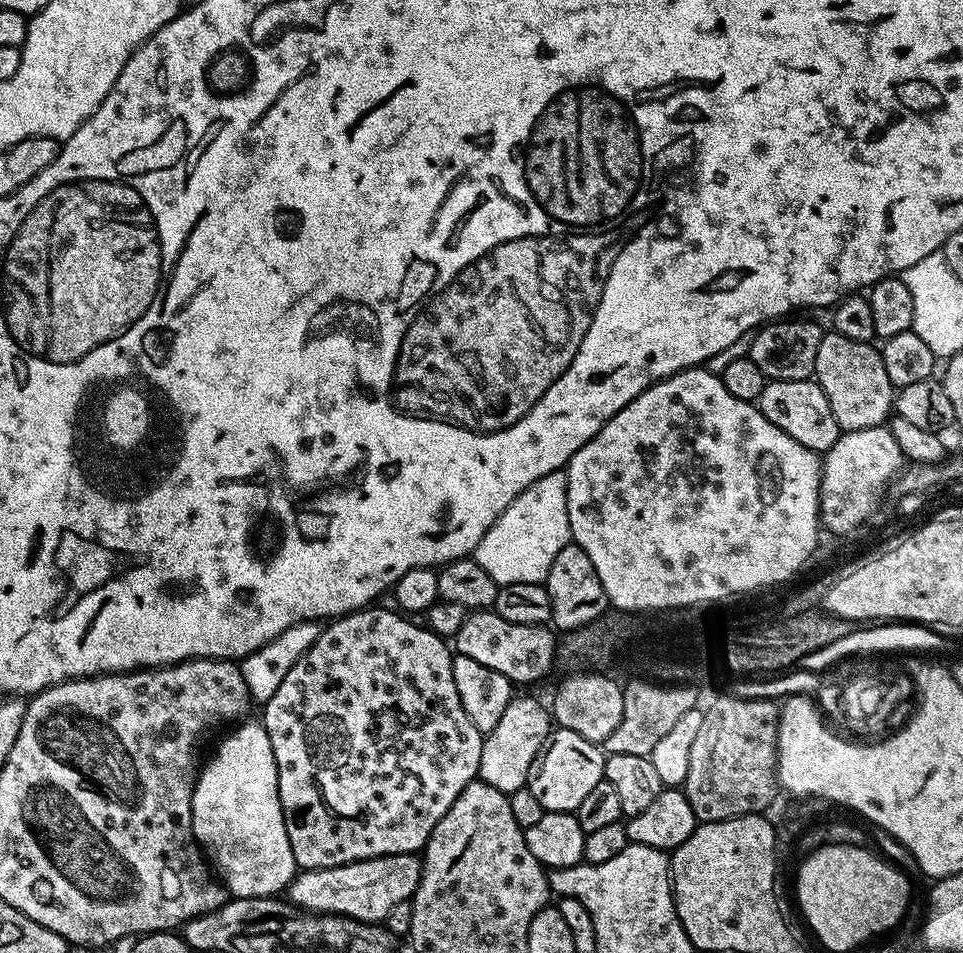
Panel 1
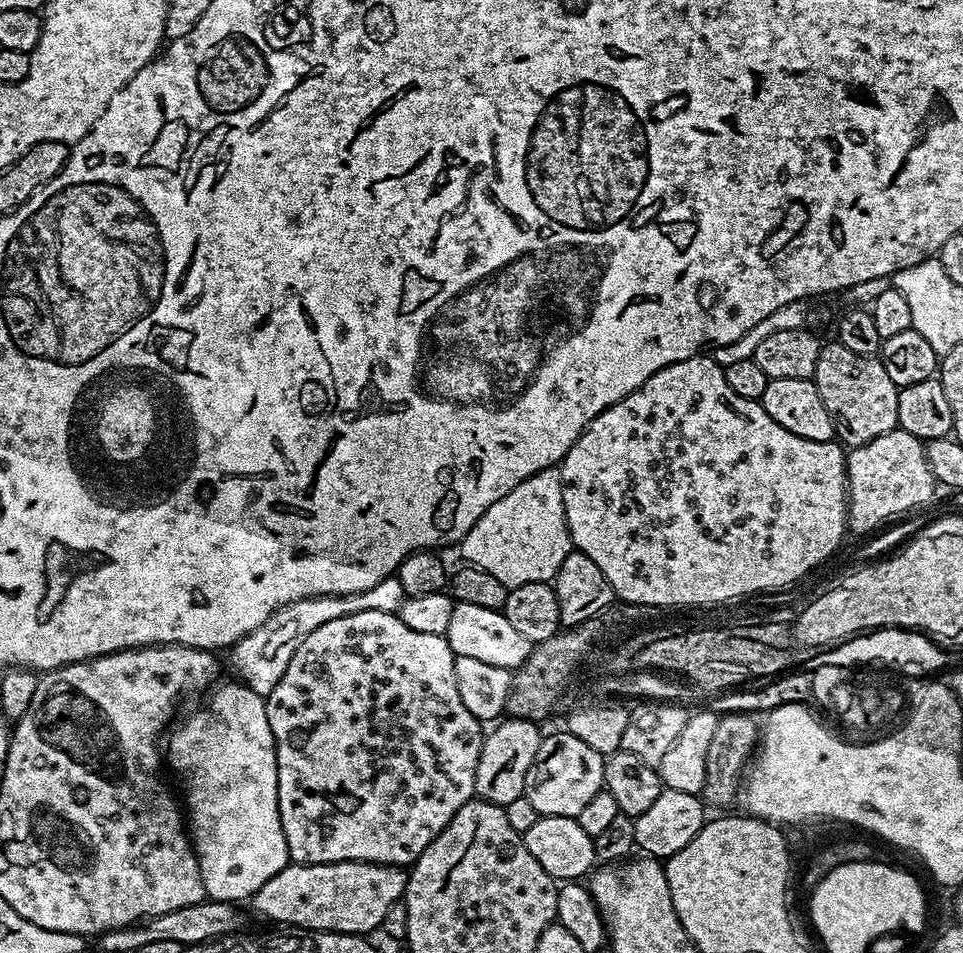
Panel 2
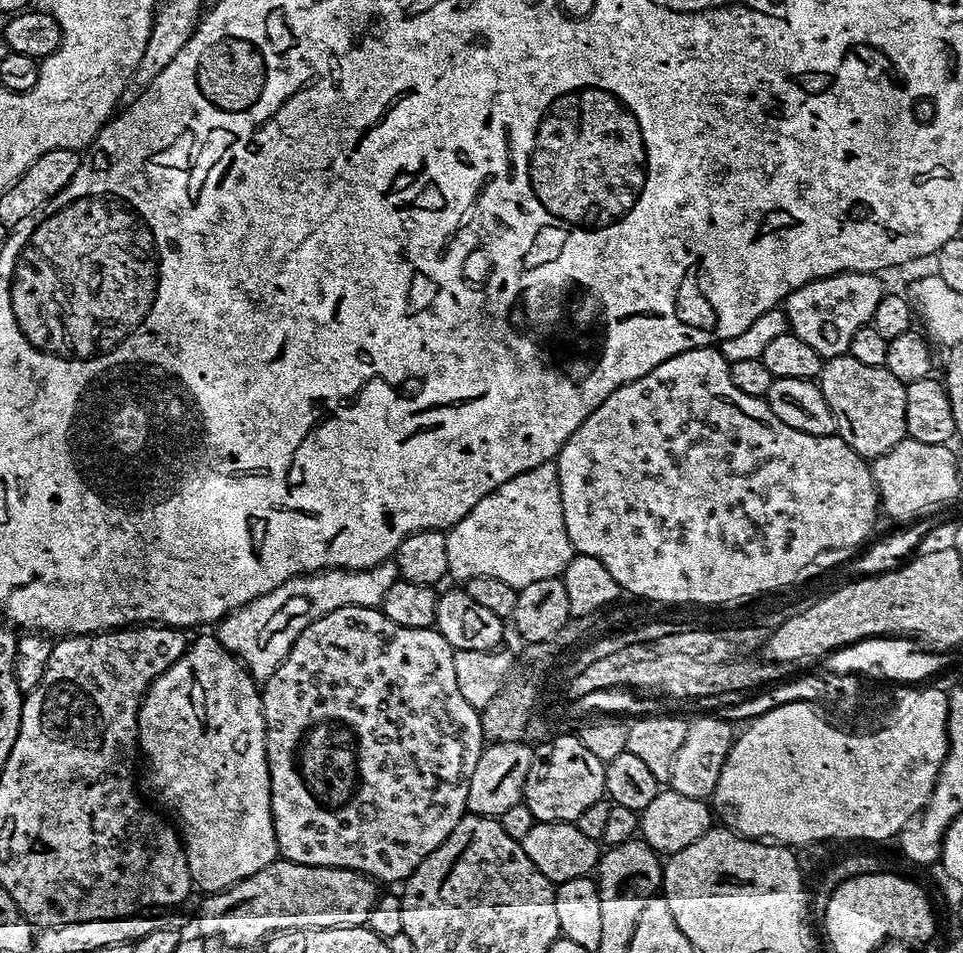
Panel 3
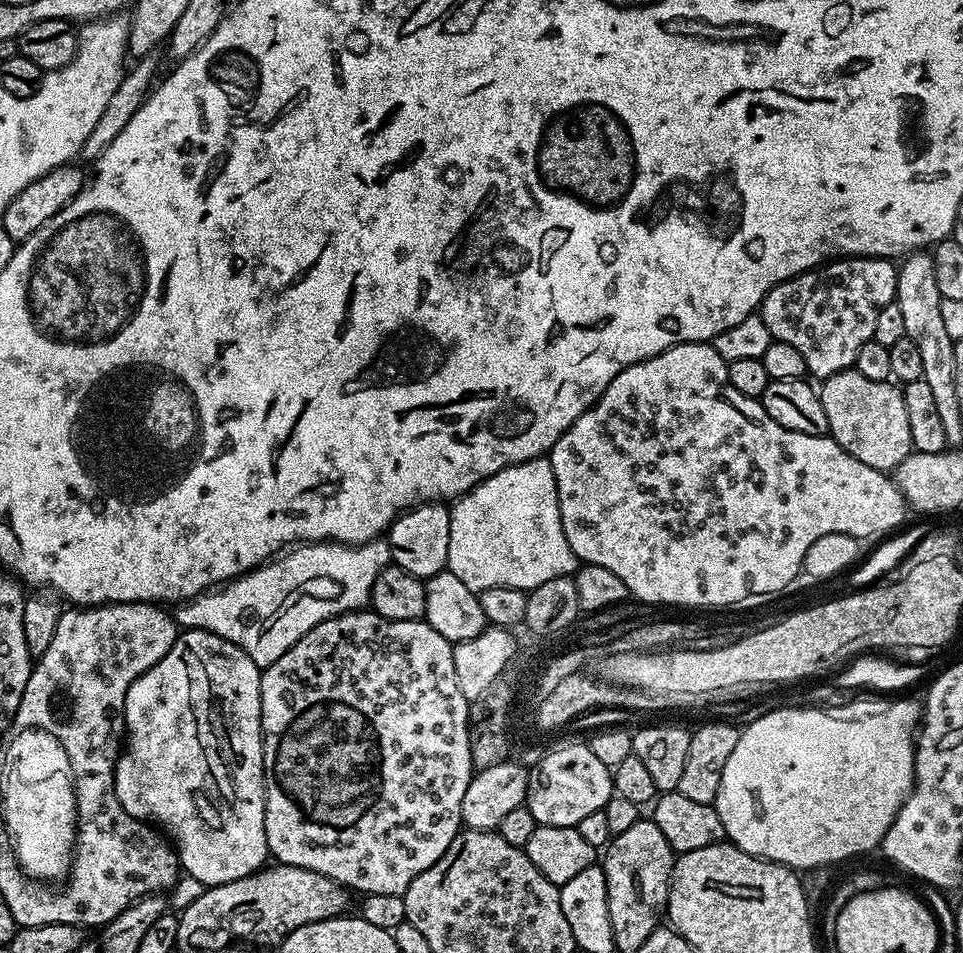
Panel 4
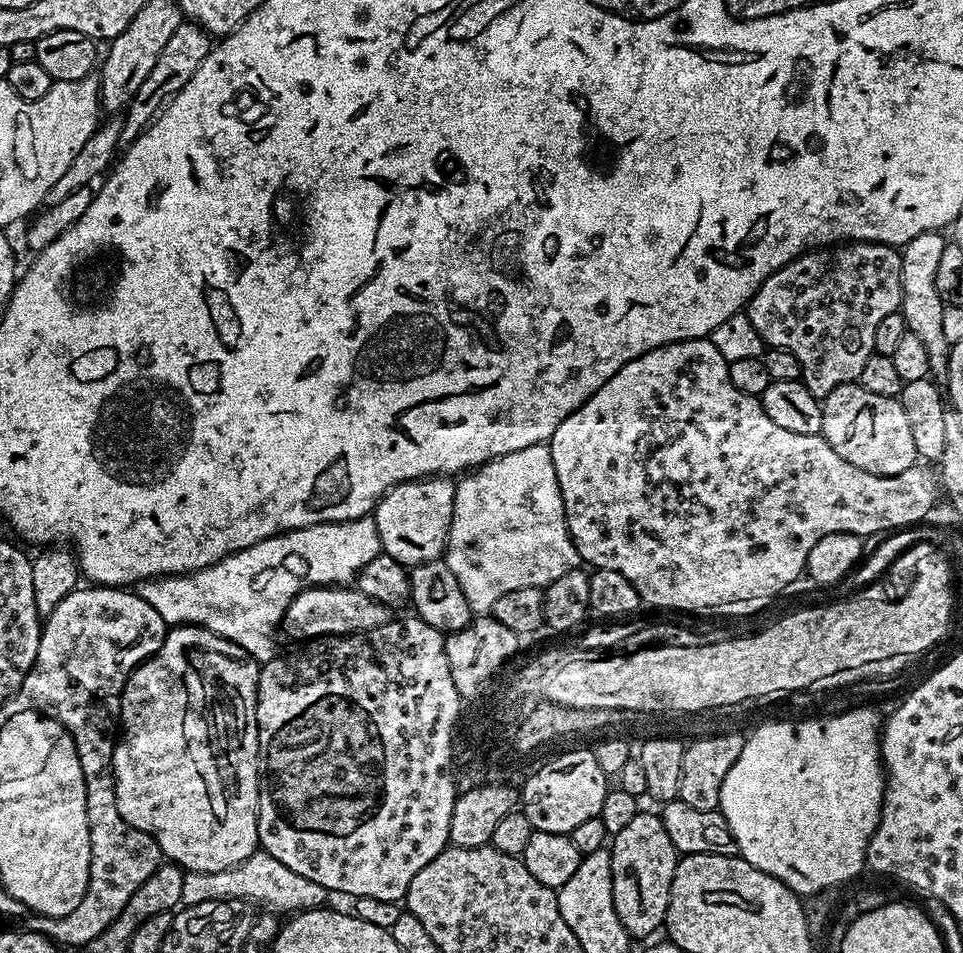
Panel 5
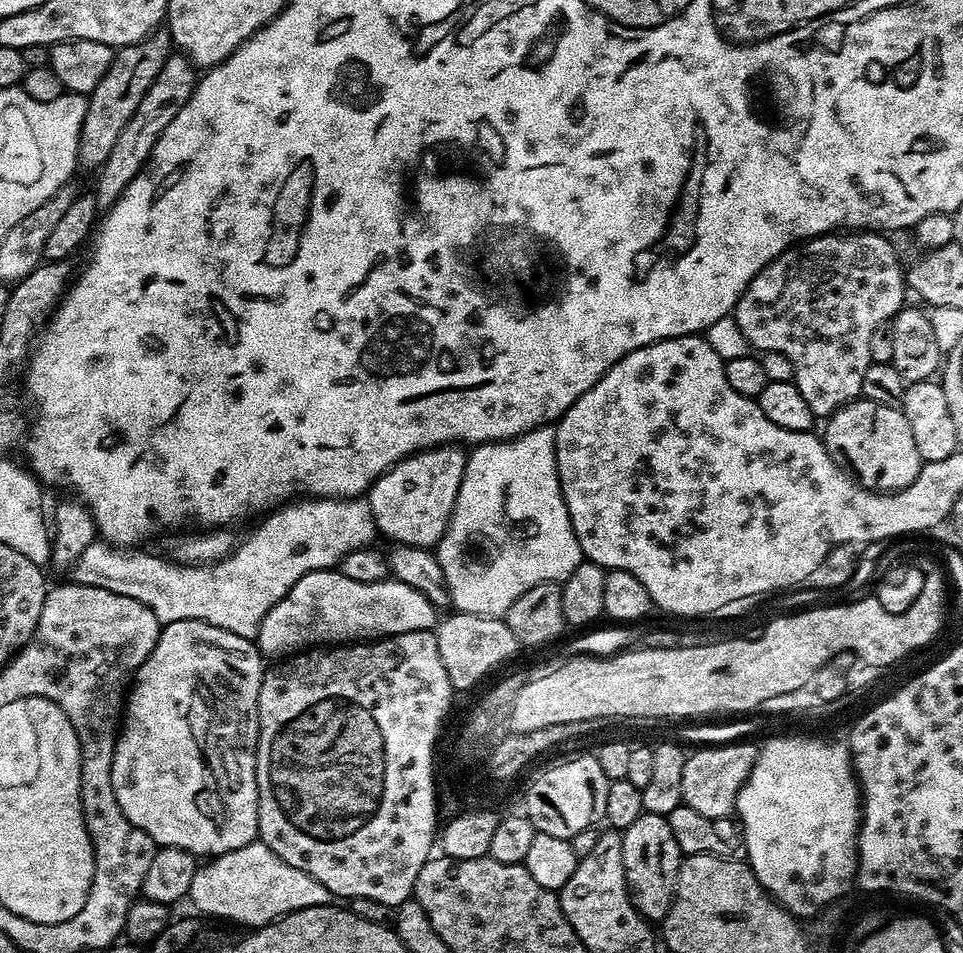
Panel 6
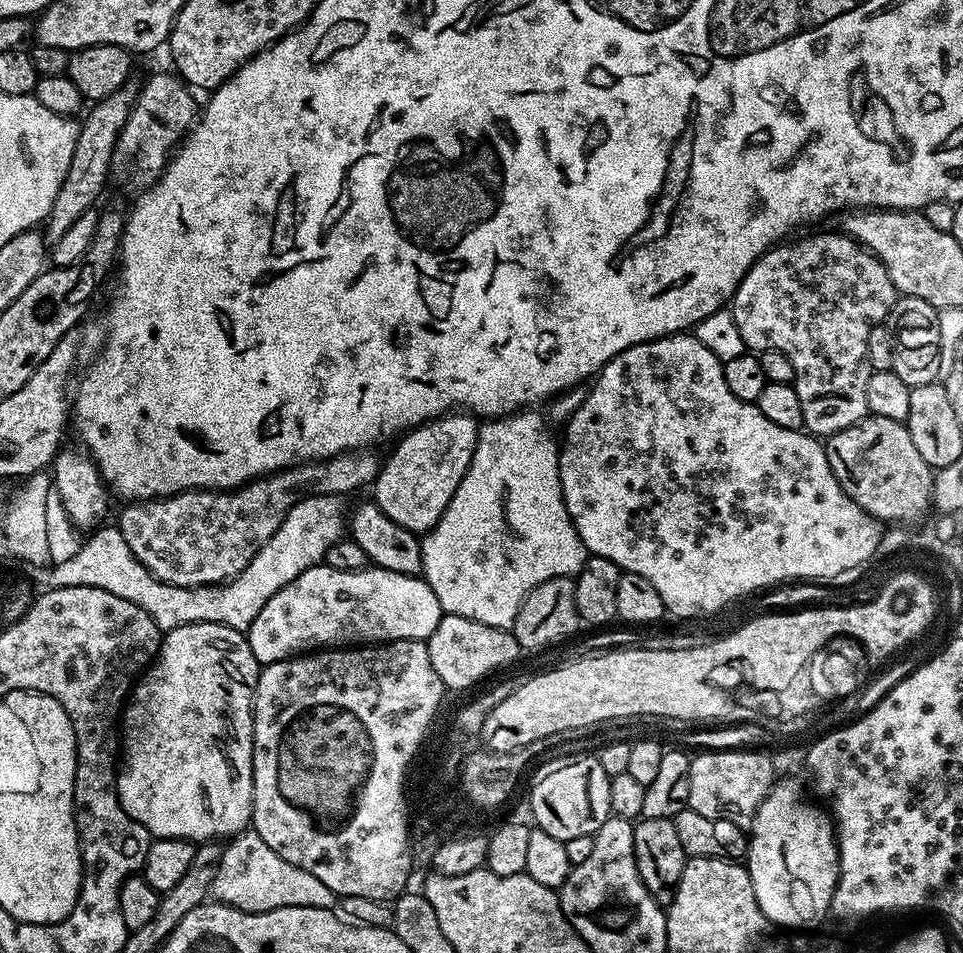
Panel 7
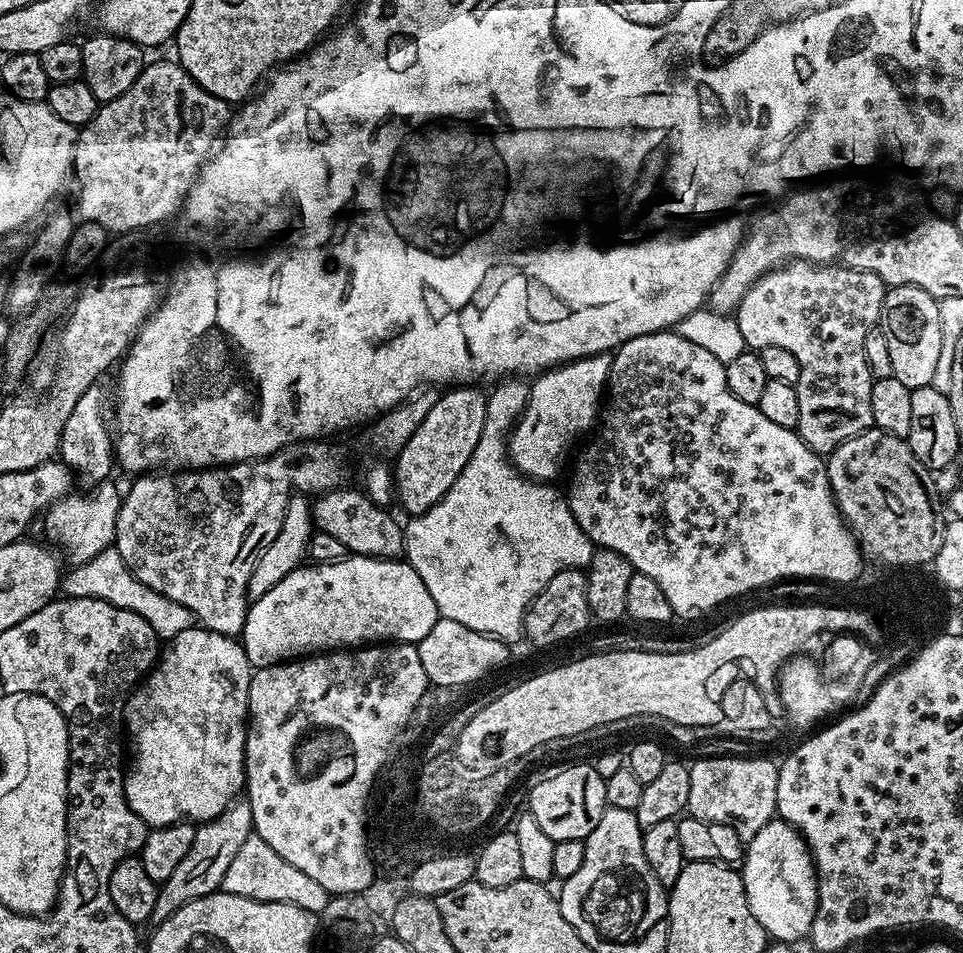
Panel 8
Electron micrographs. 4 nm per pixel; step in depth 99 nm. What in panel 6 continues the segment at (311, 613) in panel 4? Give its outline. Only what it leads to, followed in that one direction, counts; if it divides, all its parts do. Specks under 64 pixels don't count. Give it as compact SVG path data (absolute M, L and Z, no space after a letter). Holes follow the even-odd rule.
M304 498L265 515L263 520L264 524L258 525L241 544L239 541L233 547L229 556L215 564L178 564L169 562L163 555L151 556L148 552L97 542L82 550L82 558L72 565L70 576L75 583L98 586L142 602L142 606L159 618L161 625L179 620L201 620L222 630L230 630L230 634L255 638L262 618L266 618L266 614L291 590L298 578L311 572L335 569L342 557L359 548L369 547L375 541L372 539L378 536L374 514L364 498Z

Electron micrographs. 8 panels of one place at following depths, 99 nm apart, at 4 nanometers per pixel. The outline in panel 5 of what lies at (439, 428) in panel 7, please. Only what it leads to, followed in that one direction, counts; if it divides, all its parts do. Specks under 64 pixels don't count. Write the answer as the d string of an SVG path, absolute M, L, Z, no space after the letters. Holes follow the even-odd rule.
M425 476L422 480L408 480L404 484L394 486L376 504L374 513L382 551L406 566L415 566L441 559L448 547L455 493L456 484L447 476Z

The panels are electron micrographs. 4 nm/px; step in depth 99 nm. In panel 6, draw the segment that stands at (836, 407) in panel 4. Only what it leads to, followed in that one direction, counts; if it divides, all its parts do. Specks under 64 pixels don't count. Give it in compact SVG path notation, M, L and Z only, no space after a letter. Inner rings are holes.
M857 398L842 406L830 417L828 424L822 431L822 439L830 458L834 458L836 465L851 474L863 488L871 488L879 493L897 492L914 482L920 473L921 458L918 446L914 446L914 434L910 431L910 422L906 422L903 411L890 404L870 402Z

